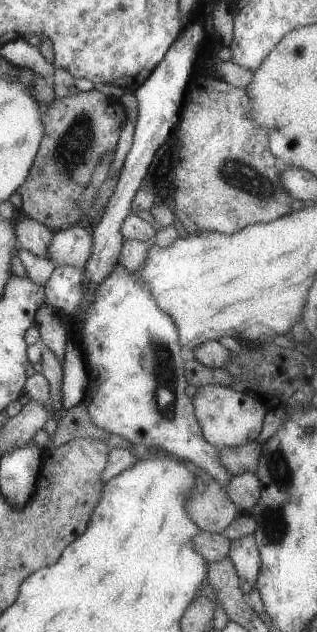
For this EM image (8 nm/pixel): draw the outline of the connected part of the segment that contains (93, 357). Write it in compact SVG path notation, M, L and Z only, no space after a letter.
M117 263L111 271L109 276L105 277L105 280L98 286L98 289L92 294L92 298L89 299L88 295L84 294L86 285L84 284L84 267L74 267L73 265L61 265L57 267L51 274L50 278L45 283L46 301L54 306L58 311L57 314L63 317L63 322L66 324L67 336L73 335L76 340L76 345L81 350L83 356L85 356L86 371L88 377L97 382L97 390L93 392L91 402L88 405L88 413L92 423L109 434L118 434L123 436L125 440L129 440L132 444L143 444L148 448L159 447L171 454L171 456L177 459L185 460L189 463L193 463L195 466L206 470L225 490L232 481L233 475L221 464L219 458L219 451L216 446L209 444L205 440L201 427L194 413L194 406L192 400L185 393L185 388L188 386L185 376L185 358L181 354L181 343L179 342L179 333L175 323L171 316L165 311L162 311L155 298L153 298L152 291L147 283L144 283L140 278L135 278L134 274L131 274L126 267Z

